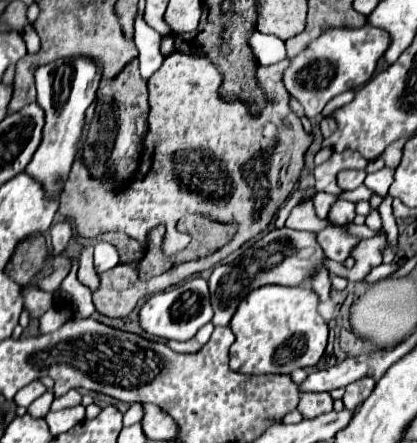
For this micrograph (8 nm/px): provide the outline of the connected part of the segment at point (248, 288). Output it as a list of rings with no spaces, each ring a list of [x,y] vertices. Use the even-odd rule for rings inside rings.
[[[290,228],[266,232],[250,248],[246,248],[236,260],[216,266],[214,272],[210,274],[208,288],[210,288],[210,304],[214,308],[212,324],[228,326],[238,308],[238,302],[244,300],[254,288],[266,284],[278,284],[278,286],[306,284],[316,270],[322,270],[322,260],[326,260],[326,256],[322,254],[314,234],[298,232]]]

